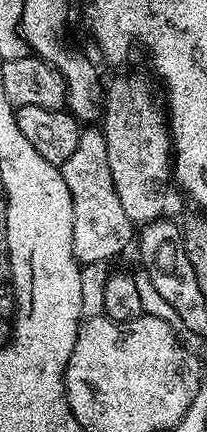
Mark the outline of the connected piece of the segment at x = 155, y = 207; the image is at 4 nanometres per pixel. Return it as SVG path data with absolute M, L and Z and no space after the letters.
M115 79L105 91L105 110L101 116L101 130L105 137L105 149L109 161L109 173L113 177L113 189L117 189L117 198L121 201L121 209L125 209L125 217L133 225L151 225L163 211L167 199L163 196L163 186L173 175L173 148L171 132L164 112L155 104L151 91L139 79Z

